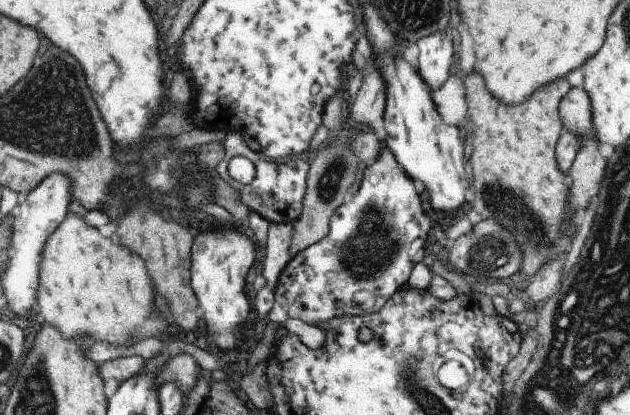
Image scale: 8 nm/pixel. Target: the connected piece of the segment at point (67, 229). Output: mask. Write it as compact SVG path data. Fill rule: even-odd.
M67 213L57 229L45 239L37 279L39 285L35 293L35 310L39 313L40 319L53 325L65 339L85 337L89 342L101 341L107 345L129 346L129 343L133 344L147 337L160 340L166 338L169 320L159 317L161 313L155 307L153 289L145 275L141 259L123 249L121 243L115 245L115 235L104 237L97 227L89 227L77 213Z

